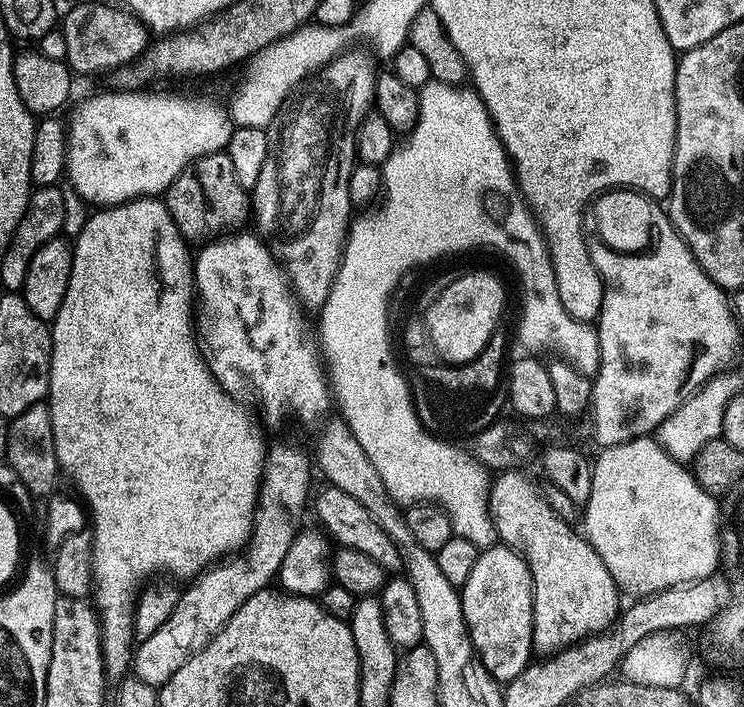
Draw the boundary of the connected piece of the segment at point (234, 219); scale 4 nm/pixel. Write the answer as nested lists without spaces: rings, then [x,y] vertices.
[[[227,151],[210,152],[192,160],[174,178],[168,191],[163,193],[162,199],[170,210],[180,235],[189,241],[203,241],[223,230],[235,229],[243,225],[240,223],[250,216],[249,193],[242,186],[238,186],[234,165],[230,163]]]

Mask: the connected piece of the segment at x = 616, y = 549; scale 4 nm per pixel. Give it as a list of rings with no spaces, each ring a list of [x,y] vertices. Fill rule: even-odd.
[[[639,436],[638,439],[630,439],[626,443],[616,443],[612,447],[603,448],[598,452],[597,460],[592,464],[591,492],[584,505],[582,512],[582,525],[584,524],[584,536],[592,549],[602,558],[606,565],[606,570],[610,571],[610,576],[614,578],[617,589],[623,595],[630,595],[630,598],[639,598],[649,596],[666,587],[678,585],[680,583],[689,583],[691,581],[700,581],[717,573],[717,568],[721,556],[723,555],[724,542],[722,539],[722,529],[720,530],[720,510],[719,501],[711,493],[701,488],[695,475],[681,461],[673,459],[671,455],[661,445],[659,441],[652,436]]]

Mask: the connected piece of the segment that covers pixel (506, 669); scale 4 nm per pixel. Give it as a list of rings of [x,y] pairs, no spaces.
[[[507,546],[483,549],[460,592],[462,614],[476,655],[497,682],[515,678],[530,662],[532,642],[532,575],[519,551]]]

